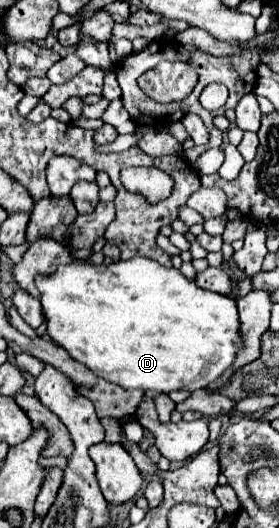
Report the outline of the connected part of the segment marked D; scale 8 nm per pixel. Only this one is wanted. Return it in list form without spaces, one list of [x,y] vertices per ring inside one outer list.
[[[89,257],[77,259],[61,265],[51,275],[37,275],[35,285],[41,291],[39,301],[47,321],[47,335],[97,377],[123,389],[153,389],[161,393],[203,389],[235,359],[235,349],[239,347],[235,301],[197,287],[179,269],[167,269],[149,257],[131,257],[109,265],[91,265]]]

